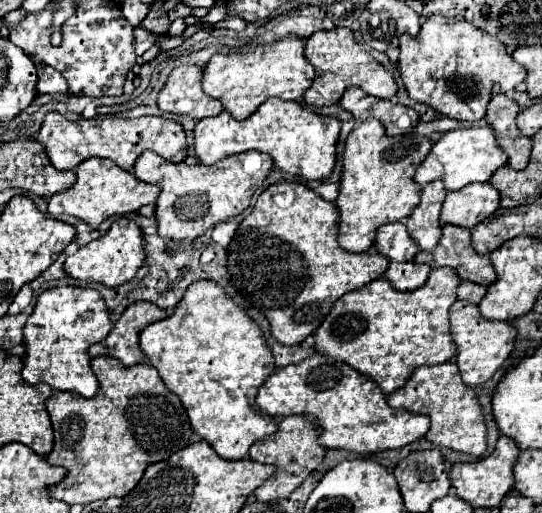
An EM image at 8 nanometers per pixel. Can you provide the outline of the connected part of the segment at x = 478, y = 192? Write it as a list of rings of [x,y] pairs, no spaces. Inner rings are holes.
[[[490,183],[466,185],[464,189],[448,193],[440,221],[472,229],[486,217],[492,217],[498,207],[500,193],[496,191],[496,187],[492,187]]]

